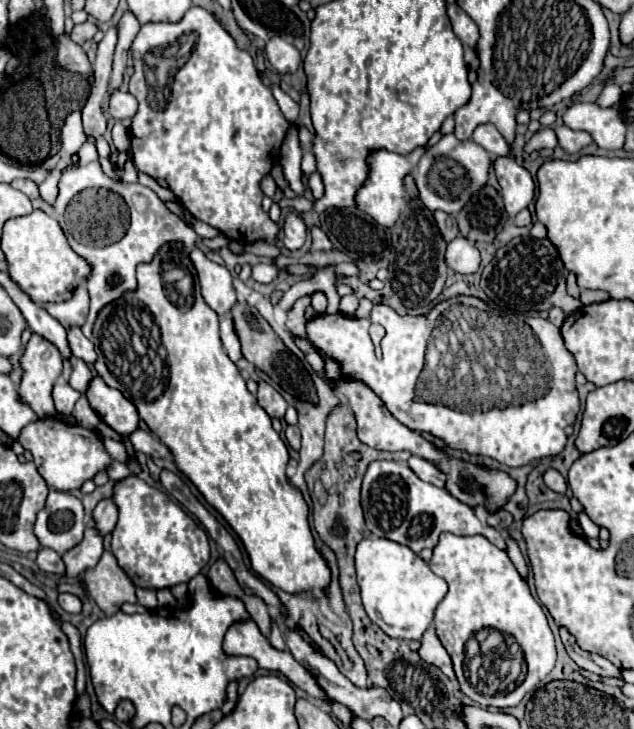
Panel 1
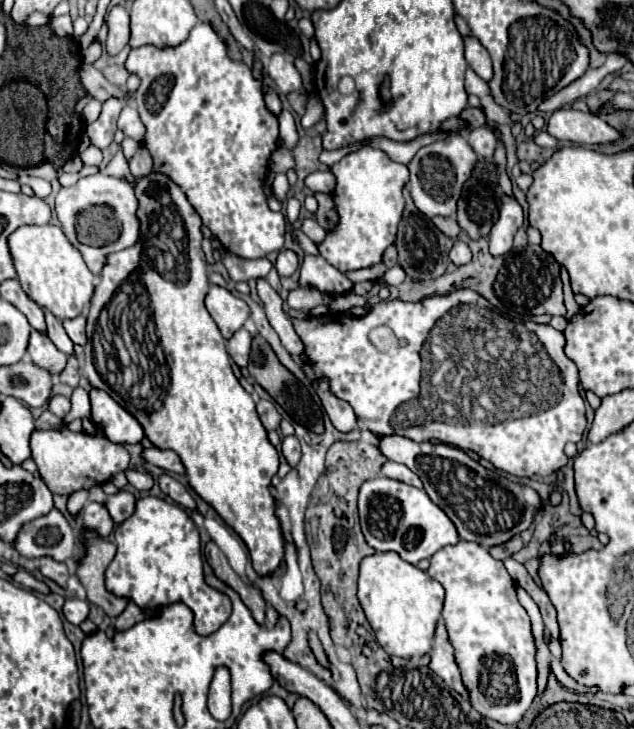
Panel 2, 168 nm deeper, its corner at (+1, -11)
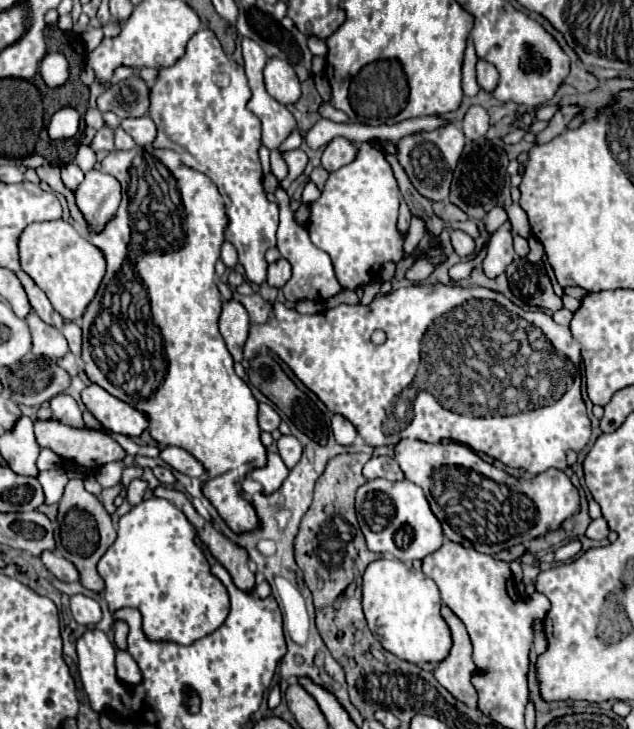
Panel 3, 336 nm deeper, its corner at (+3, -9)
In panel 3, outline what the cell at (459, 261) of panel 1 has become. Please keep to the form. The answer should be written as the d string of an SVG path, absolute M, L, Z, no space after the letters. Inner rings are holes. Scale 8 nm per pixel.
M459 229L451 233L451 243L453 243L453 249L457 251L457 255L461 255L463 259L475 251L475 239Z

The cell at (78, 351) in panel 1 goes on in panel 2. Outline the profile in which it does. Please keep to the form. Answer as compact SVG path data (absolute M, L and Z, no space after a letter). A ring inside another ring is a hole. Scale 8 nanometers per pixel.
M45 311L45 317L47 317L47 335L49 335L49 339L55 343L55 347L57 347L59 351L67 353L67 355L75 355L73 343L71 343L71 339L69 339L69 335L65 333L61 321L59 321L55 315L51 315L49 311Z

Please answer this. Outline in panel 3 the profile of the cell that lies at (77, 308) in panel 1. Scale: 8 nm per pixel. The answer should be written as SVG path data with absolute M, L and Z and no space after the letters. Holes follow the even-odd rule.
M73 321L65 323L61 333L69 341L69 351L73 355L81 355L81 327L79 327L79 323L73 323Z

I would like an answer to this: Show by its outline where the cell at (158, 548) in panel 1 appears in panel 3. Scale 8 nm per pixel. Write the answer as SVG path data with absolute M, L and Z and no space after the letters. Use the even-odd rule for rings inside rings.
M145 499L125 513L117 523L117 539L97 569L105 581L103 597L109 609L139 609L143 633L151 641L191 645L213 633L229 615L227 589L211 575L205 555L195 543L195 527L167 499Z

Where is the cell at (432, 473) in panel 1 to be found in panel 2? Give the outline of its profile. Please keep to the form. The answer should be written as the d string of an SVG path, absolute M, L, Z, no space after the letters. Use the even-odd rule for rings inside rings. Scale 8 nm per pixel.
M387 461L387 463L381 467L381 475L391 477L391 479L397 479L397 481L403 481L403 483L413 485L413 487L417 487L417 489L423 489L423 483L421 483L419 475L417 475L417 473L413 473L409 467L401 465L401 463Z

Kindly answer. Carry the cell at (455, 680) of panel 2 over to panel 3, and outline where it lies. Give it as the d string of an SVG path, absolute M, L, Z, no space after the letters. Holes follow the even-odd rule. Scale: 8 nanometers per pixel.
M441 607L441 615L445 617L451 637L453 637L453 649L445 661L441 661L435 669L435 679L461 703L469 707L477 707L477 691L471 683L473 673L477 671L473 657L471 657L471 641L469 633L463 625L463 621L447 607Z

